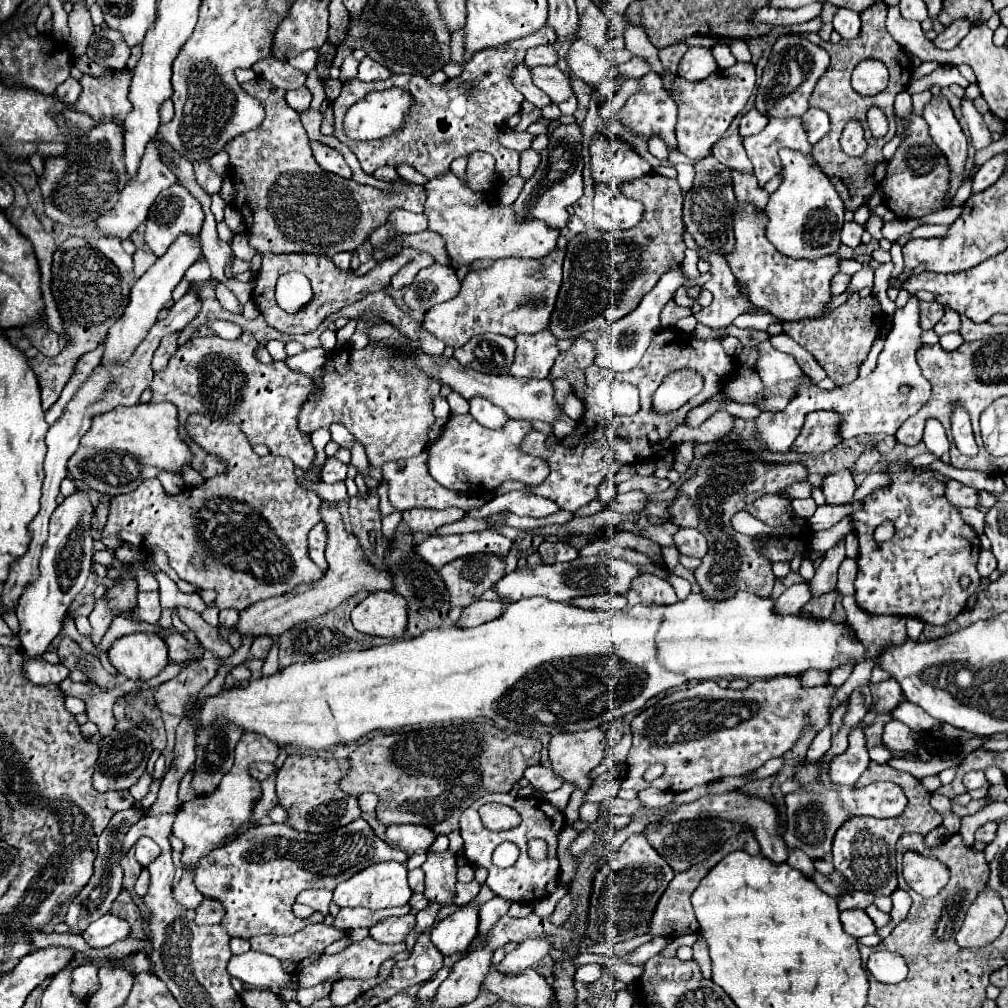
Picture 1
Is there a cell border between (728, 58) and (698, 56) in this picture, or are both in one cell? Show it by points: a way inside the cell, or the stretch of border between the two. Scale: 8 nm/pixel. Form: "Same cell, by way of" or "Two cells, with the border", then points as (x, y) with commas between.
Two cells, with the border (711, 49), (712, 55), (714, 56), (714, 59), (716, 60), (716, 63), (718, 64), (719, 68)

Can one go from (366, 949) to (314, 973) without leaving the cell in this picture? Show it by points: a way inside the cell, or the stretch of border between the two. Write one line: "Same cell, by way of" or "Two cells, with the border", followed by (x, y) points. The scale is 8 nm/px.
Same cell, by way of (340, 960)

